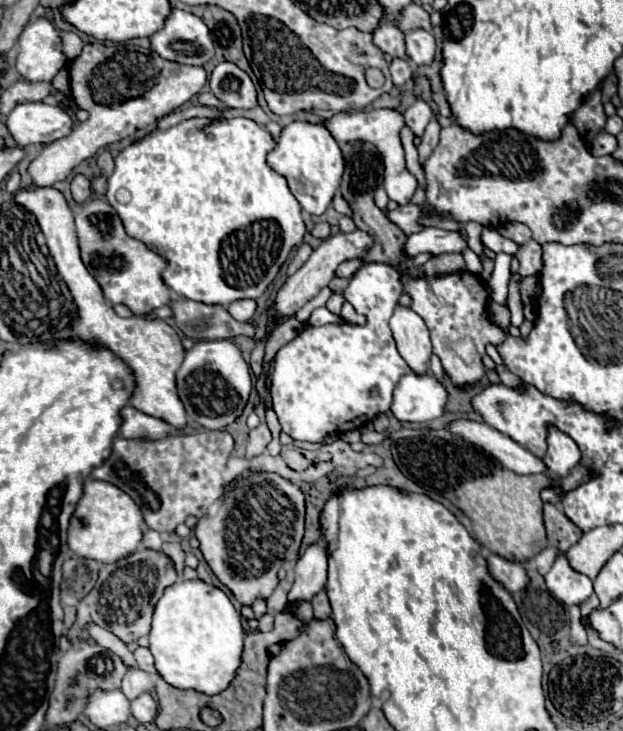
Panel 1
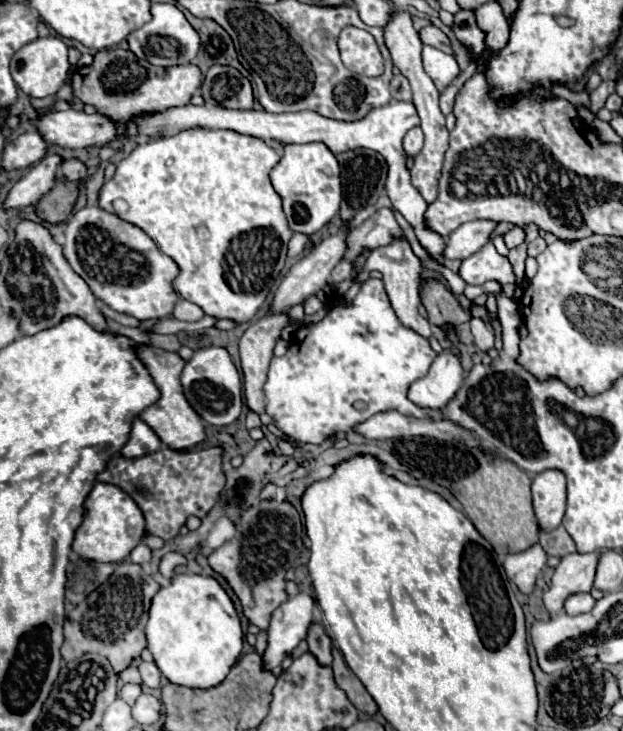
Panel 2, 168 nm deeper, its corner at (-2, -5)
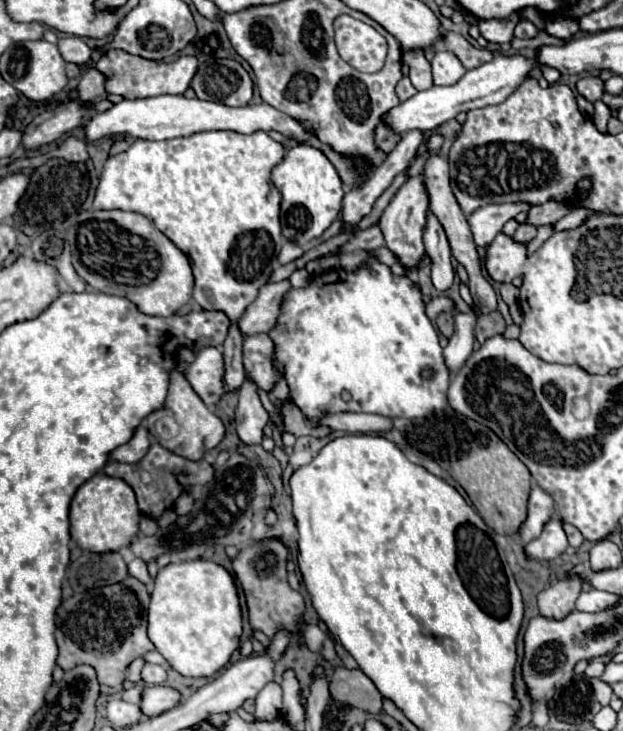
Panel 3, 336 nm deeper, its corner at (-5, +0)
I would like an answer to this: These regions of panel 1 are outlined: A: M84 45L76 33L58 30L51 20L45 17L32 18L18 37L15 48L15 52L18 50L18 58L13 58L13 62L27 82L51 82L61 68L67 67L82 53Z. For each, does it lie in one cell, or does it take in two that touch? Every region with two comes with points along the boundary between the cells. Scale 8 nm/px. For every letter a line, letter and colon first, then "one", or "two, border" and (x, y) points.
A: two, border (59, 30), (62, 45), (61, 51), (68, 63)

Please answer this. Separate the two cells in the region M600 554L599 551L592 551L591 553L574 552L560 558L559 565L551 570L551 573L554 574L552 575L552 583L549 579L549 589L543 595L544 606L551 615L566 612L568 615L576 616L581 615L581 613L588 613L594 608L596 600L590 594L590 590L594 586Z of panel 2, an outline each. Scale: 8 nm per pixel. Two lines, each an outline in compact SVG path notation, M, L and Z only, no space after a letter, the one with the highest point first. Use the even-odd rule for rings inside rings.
M599 551L591 553L570 553L560 558L560 563L551 570L552 583L549 579L543 603L551 615L563 612L564 600L573 593L590 592L594 586L596 571L600 560Z
M590 592L573 593L564 600L563 612L572 616L581 615L581 613L588 613L593 609L594 604L596 604L596 600Z

